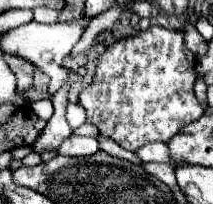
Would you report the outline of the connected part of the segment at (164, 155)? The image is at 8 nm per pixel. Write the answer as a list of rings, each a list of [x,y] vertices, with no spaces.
[[[151,142],[151,144],[145,144],[143,148],[139,148],[135,152],[143,162],[163,162],[163,164],[171,164],[169,162],[169,146],[167,144],[161,144],[161,142]]]

